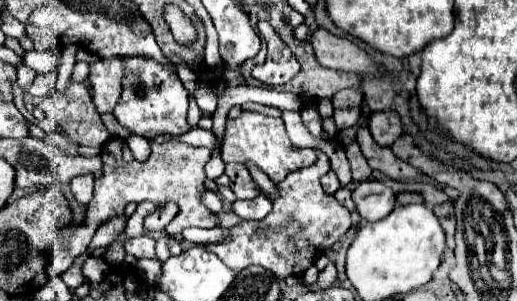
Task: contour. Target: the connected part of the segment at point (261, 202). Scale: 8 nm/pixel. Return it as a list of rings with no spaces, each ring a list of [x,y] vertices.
[[[256,196],[252,200],[236,200],[232,212],[242,220],[262,220],[272,210],[272,202],[266,196]]]

